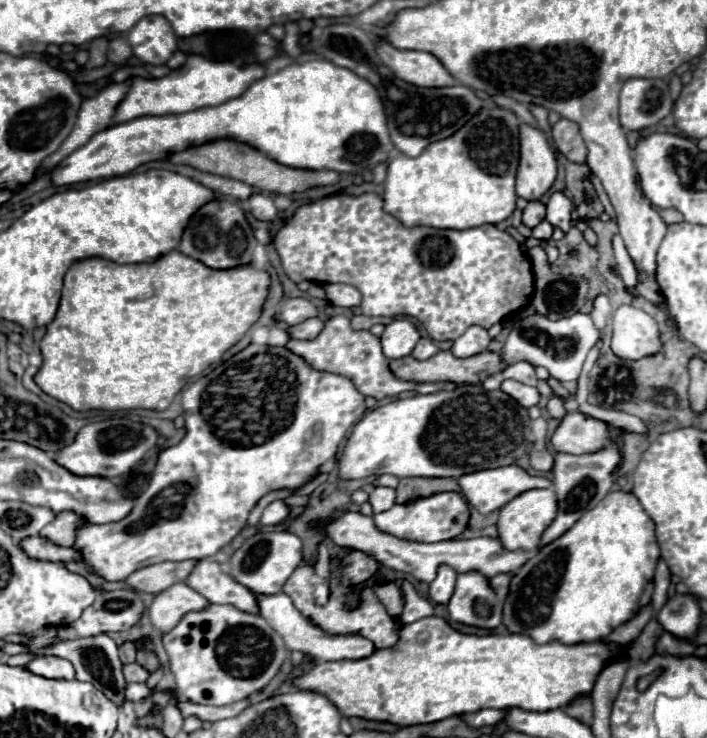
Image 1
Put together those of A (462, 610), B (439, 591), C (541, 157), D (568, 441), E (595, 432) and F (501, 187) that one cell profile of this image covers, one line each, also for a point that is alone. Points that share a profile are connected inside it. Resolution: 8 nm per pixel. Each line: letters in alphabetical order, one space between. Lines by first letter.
A
B
C
D E
F

